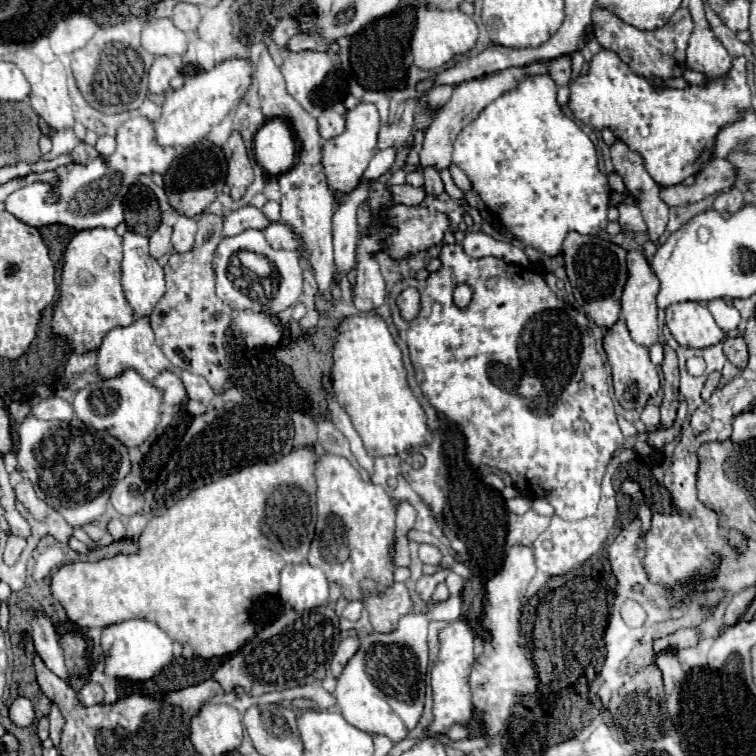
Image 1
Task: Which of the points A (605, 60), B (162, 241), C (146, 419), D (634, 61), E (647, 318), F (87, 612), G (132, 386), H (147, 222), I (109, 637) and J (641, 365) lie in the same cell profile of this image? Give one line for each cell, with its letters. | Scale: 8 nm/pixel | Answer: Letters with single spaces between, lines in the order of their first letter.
A
B
C G
D
E
F
H
I
J

